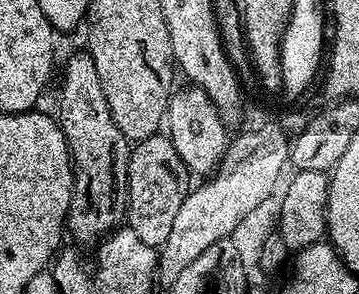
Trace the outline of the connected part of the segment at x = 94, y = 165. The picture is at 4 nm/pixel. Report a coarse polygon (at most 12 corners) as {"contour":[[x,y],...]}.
{"contour":[[89,51],[56,120],[74,165],[66,229],[94,247],[125,222],[132,145]]}

